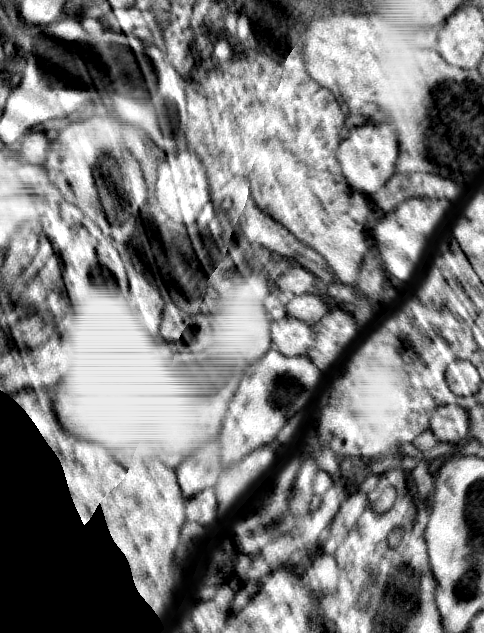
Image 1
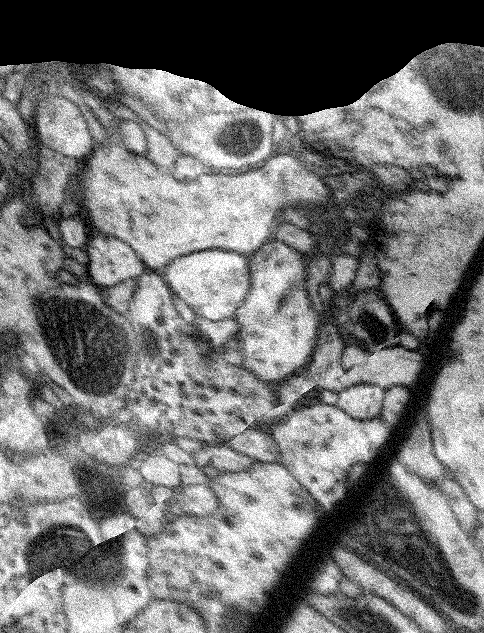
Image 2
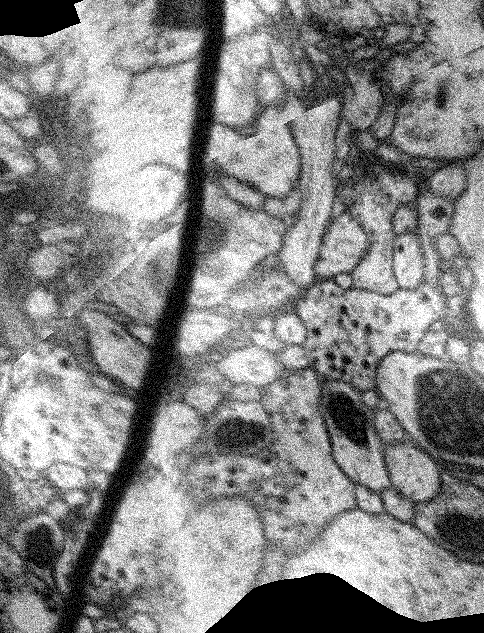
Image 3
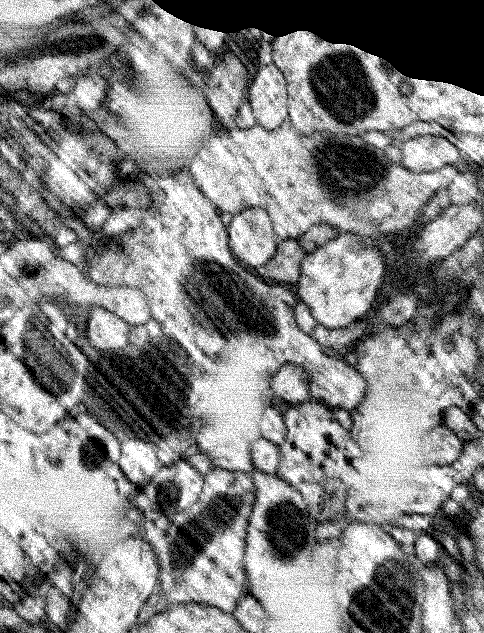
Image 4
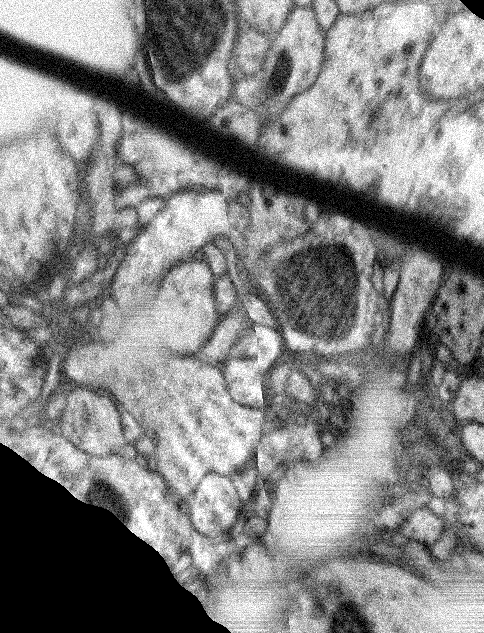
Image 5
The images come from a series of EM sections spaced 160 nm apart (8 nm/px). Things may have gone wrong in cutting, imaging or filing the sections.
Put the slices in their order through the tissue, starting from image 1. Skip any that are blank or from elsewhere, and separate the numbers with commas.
1, 4, 3, 5, 2

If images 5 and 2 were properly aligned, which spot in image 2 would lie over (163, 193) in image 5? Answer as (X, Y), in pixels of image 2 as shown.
(313, 342)

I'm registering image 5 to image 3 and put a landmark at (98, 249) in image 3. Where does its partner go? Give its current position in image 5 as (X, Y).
(319, 372)

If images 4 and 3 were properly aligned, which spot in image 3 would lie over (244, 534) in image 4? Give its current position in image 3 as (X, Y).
(319, 429)

